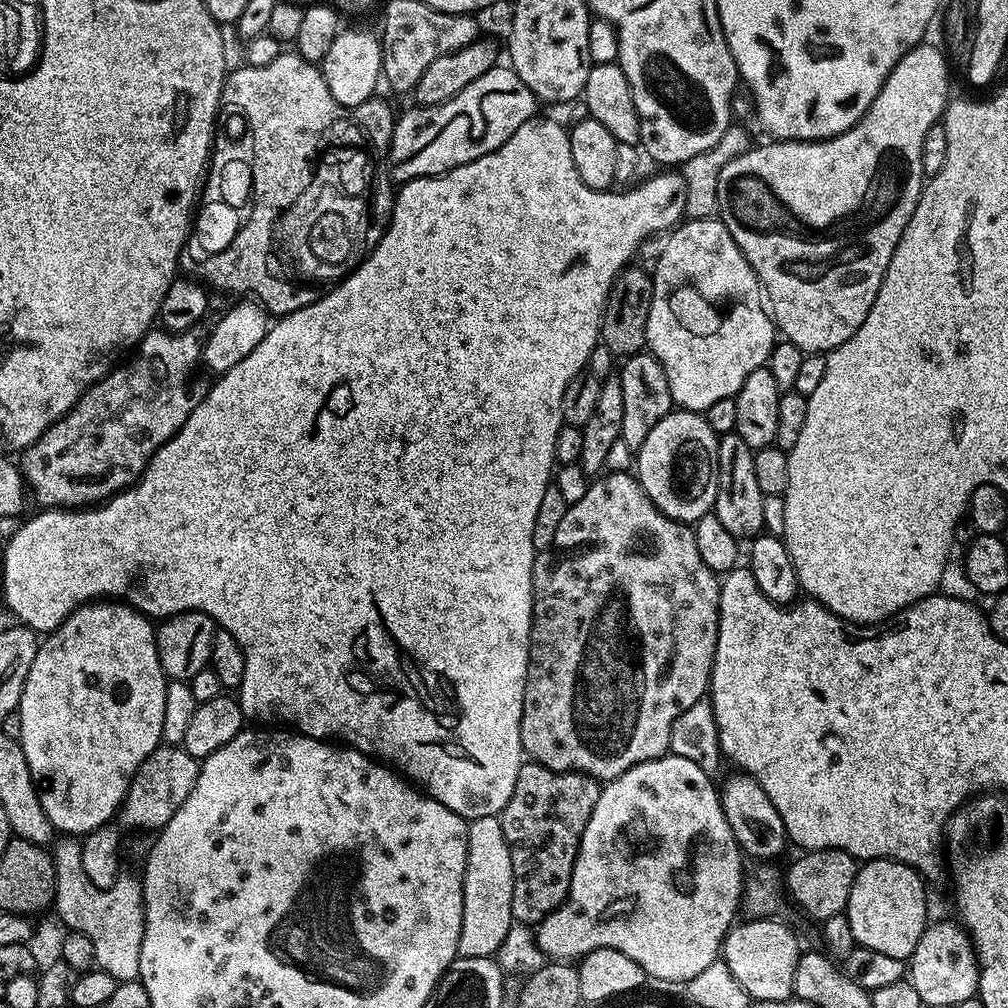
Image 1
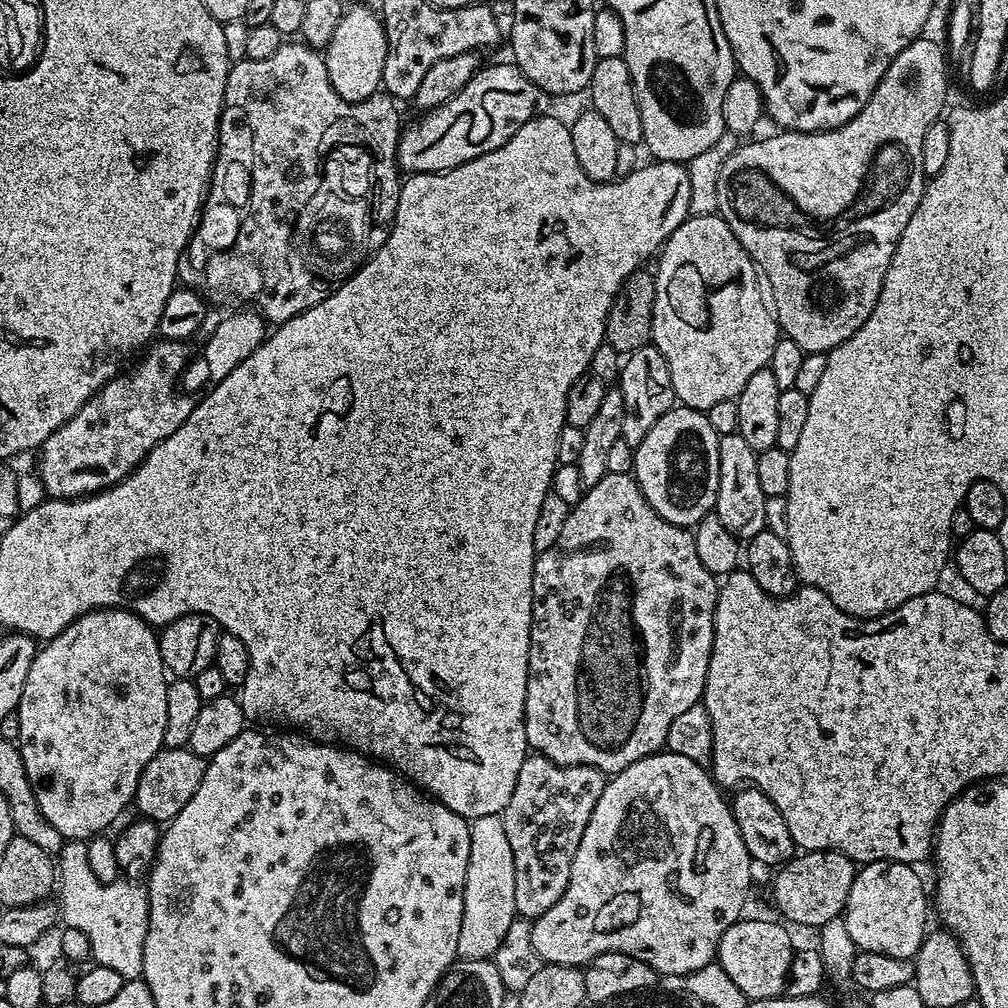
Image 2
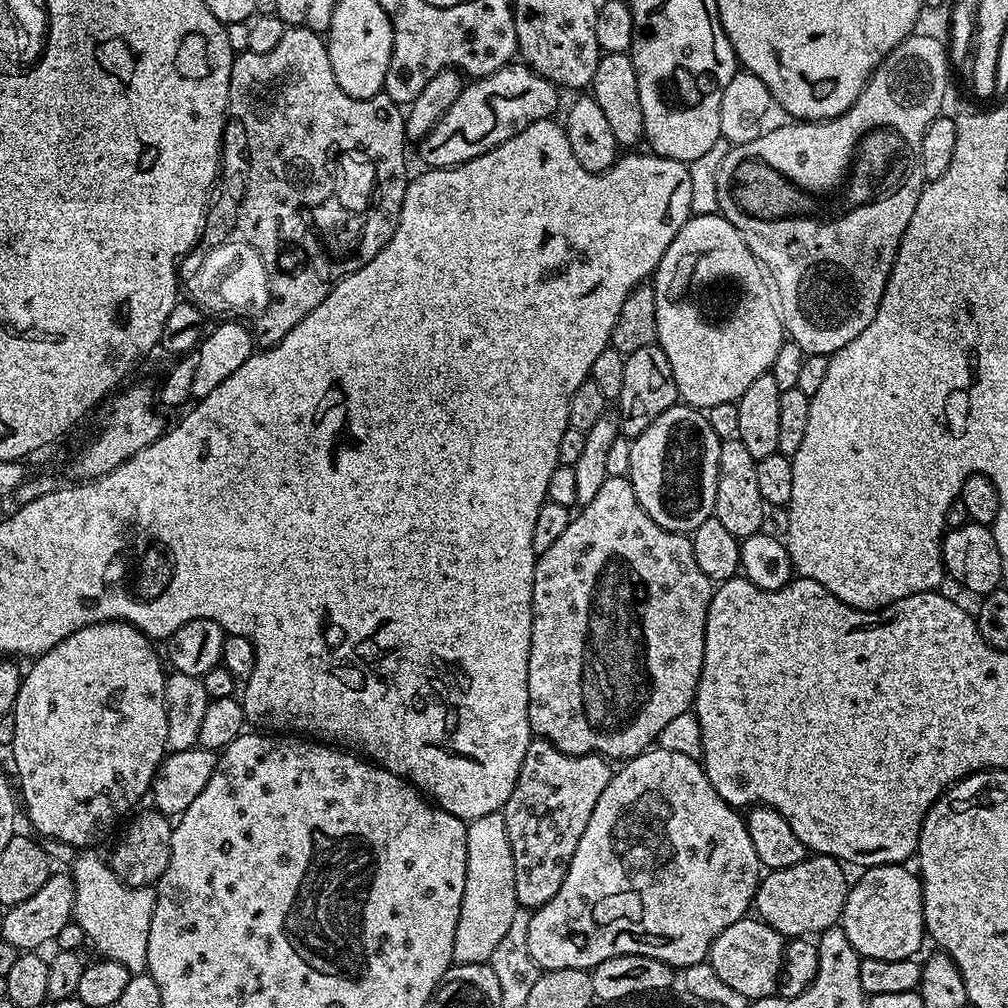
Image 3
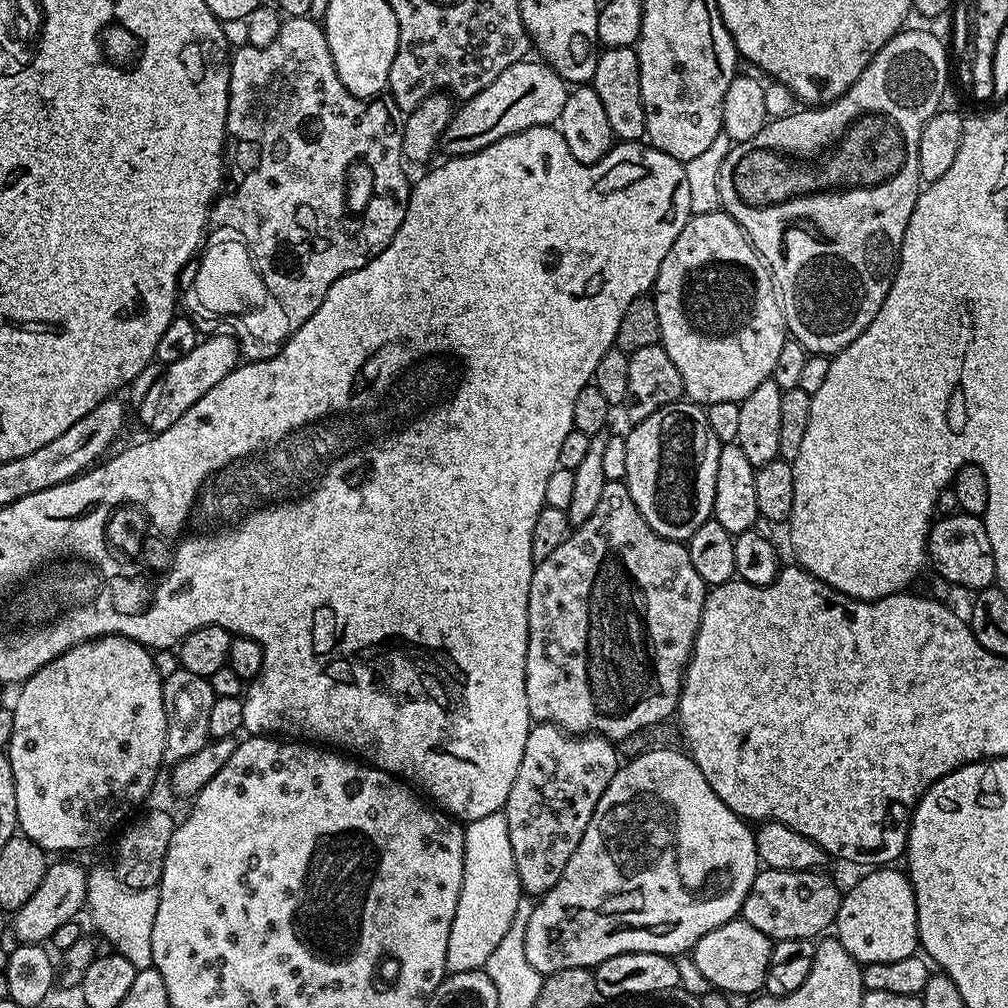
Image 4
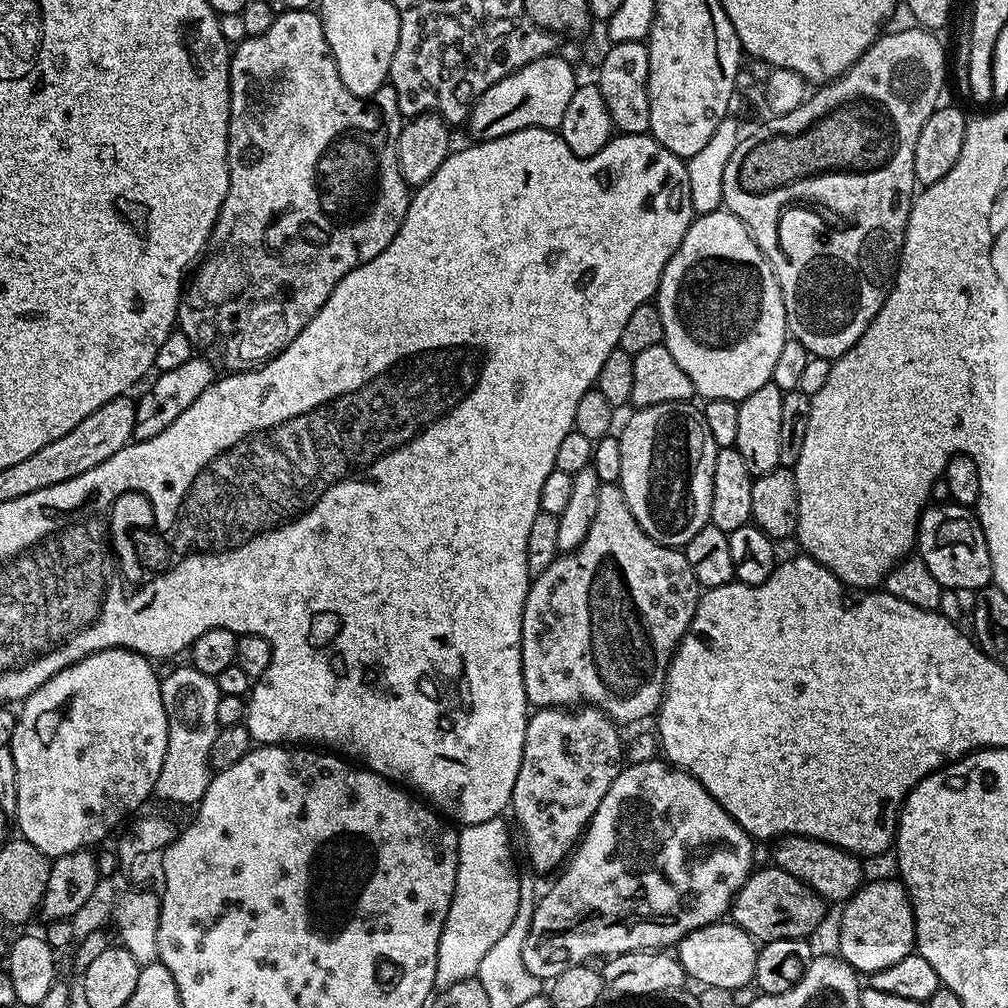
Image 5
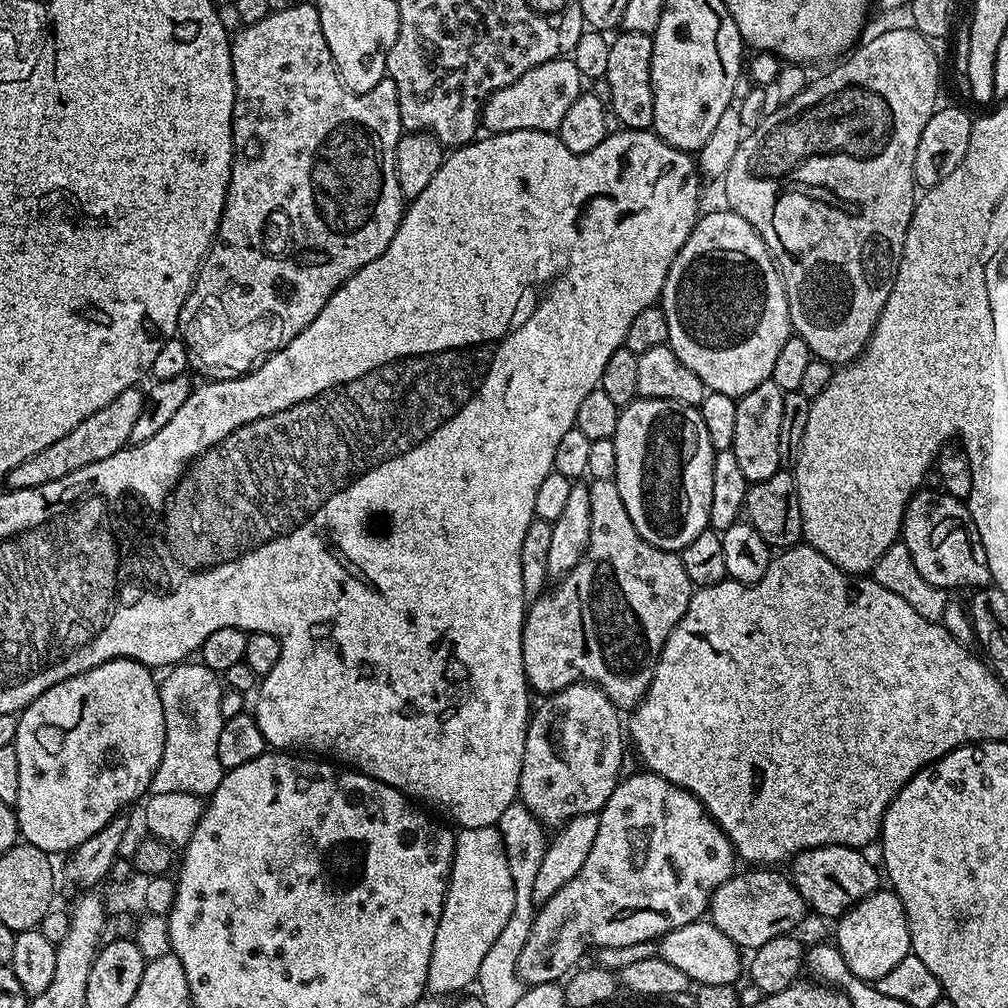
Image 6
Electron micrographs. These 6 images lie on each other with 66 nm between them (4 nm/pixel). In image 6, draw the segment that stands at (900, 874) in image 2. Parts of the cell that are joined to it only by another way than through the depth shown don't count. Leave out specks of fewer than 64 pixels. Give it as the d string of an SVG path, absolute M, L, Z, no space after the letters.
M877 890L845 912L835 921L836 949L842 954L846 966L860 980L875 982L882 978L892 967L898 966L902 958L912 951L910 926L906 922L906 910L902 902L891 890Z

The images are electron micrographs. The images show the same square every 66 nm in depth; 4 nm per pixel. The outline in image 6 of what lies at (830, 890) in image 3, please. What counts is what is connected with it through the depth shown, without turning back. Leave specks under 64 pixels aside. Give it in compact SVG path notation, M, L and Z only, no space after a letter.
M744 870L748 872L737 871L722 886L718 886L712 893L712 899L709 903L707 915L712 924L726 934L741 950L755 950L768 942L775 936L782 936L793 931L792 927L803 918L806 913L806 905L802 894L796 889L795 884L787 875L779 876L776 870Z

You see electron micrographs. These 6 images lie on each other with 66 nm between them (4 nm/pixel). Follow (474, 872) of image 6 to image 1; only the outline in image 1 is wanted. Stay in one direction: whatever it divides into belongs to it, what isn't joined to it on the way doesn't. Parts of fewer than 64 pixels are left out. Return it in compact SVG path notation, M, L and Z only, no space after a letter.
M483 816L468 826L468 865L464 871L464 918L459 942L460 956L495 957L502 938L511 930L512 849L502 834L499 816Z

